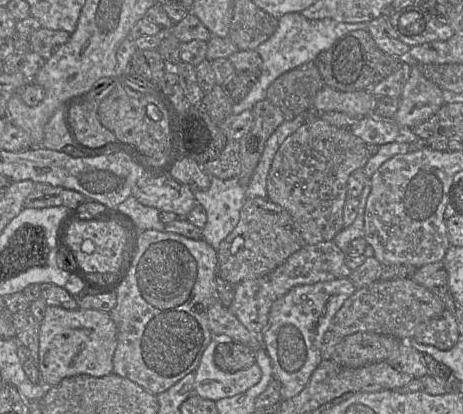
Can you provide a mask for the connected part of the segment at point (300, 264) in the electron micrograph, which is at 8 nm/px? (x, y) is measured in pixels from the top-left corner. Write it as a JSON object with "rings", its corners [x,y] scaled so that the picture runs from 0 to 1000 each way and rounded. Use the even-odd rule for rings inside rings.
{"rings":[[[721,582],[659,589],[626,616],[605,643],[581,662],[518,681],[492,749],[544,804],[562,809],[579,783],[590,732],[644,688],[678,686],[724,674],[752,671],[760,652],[745,635],[747,611]]]}

